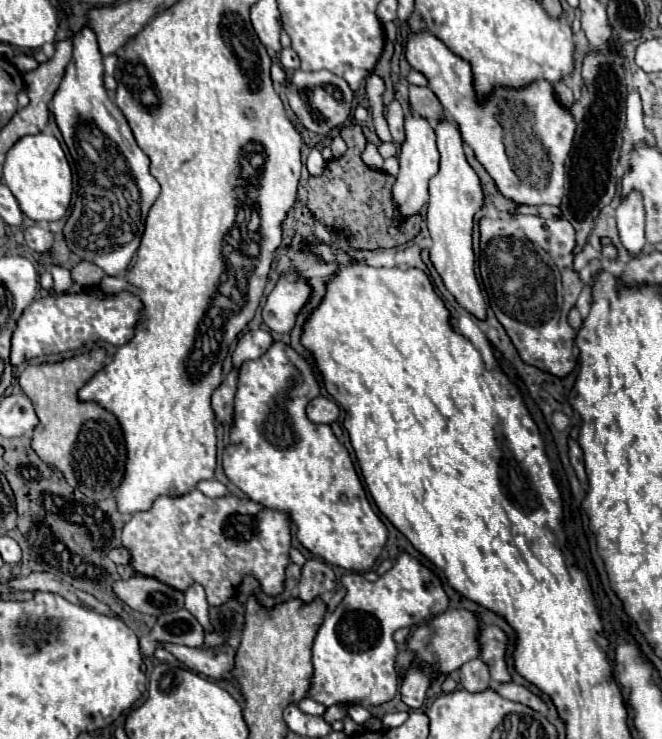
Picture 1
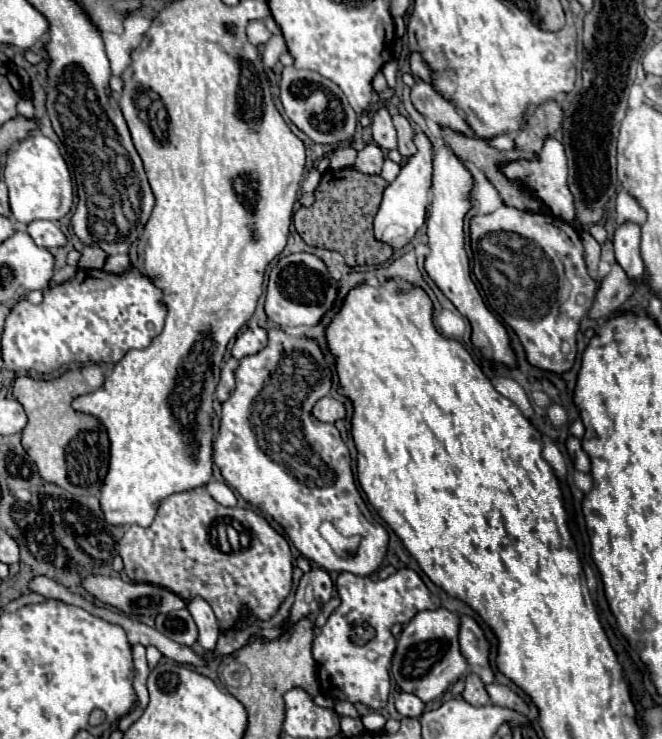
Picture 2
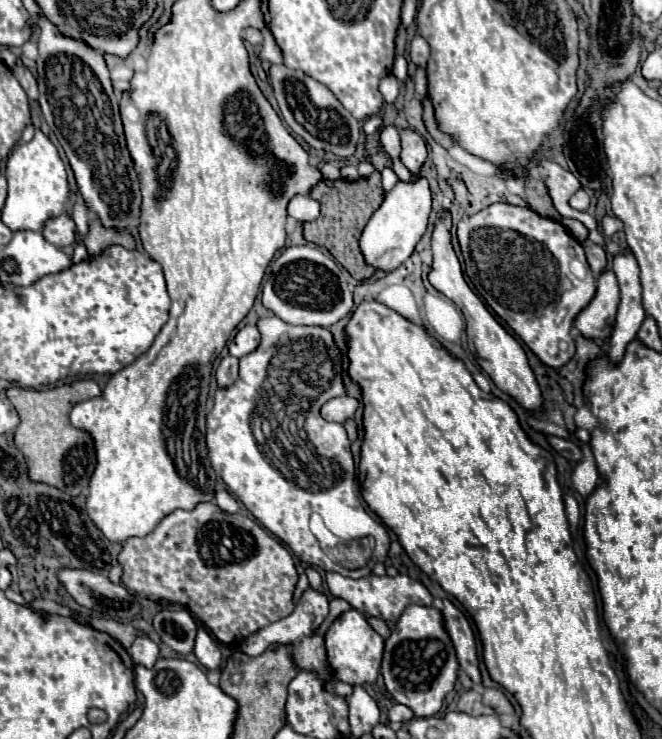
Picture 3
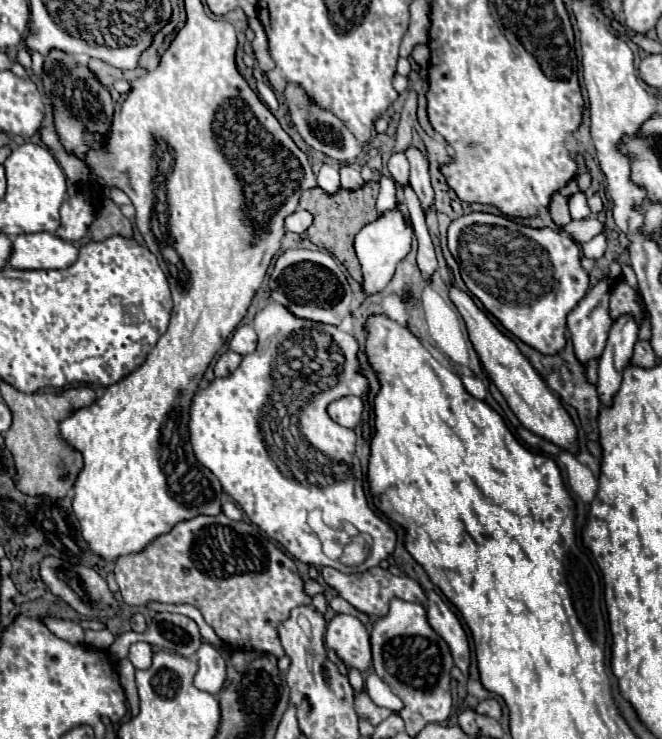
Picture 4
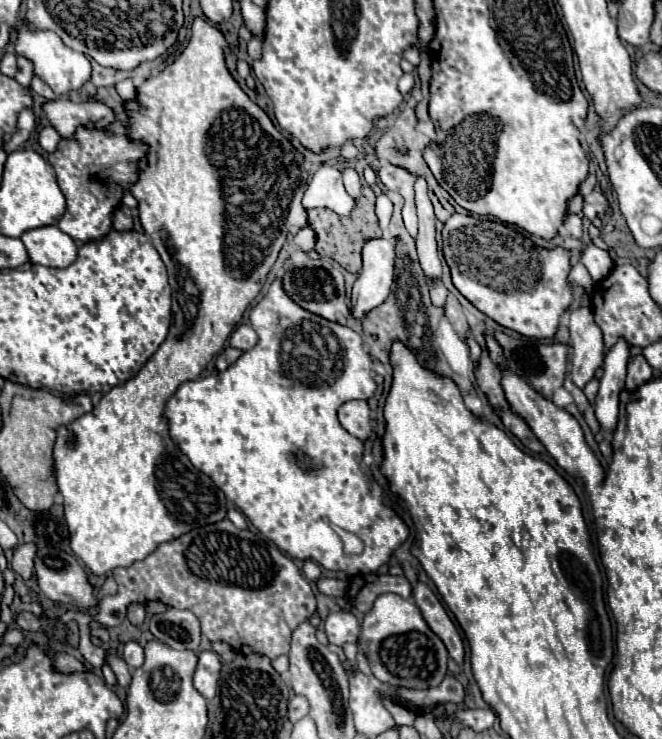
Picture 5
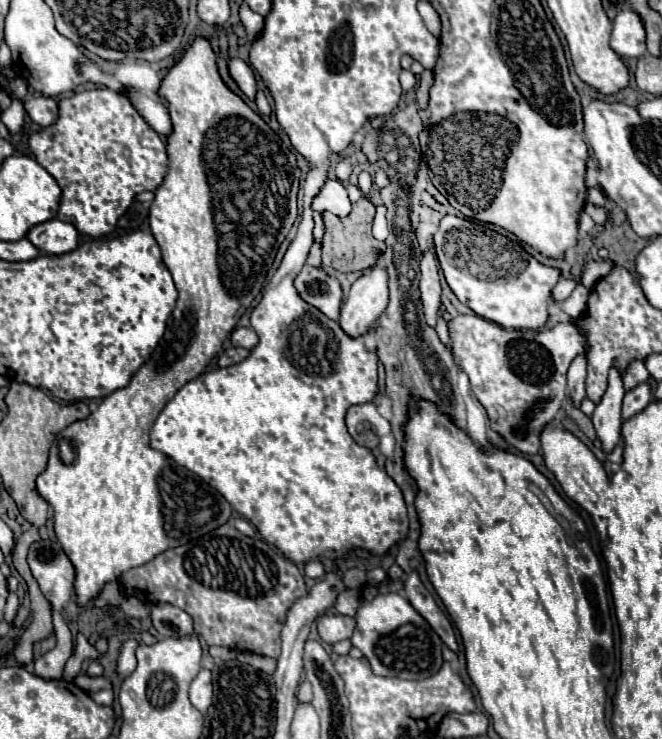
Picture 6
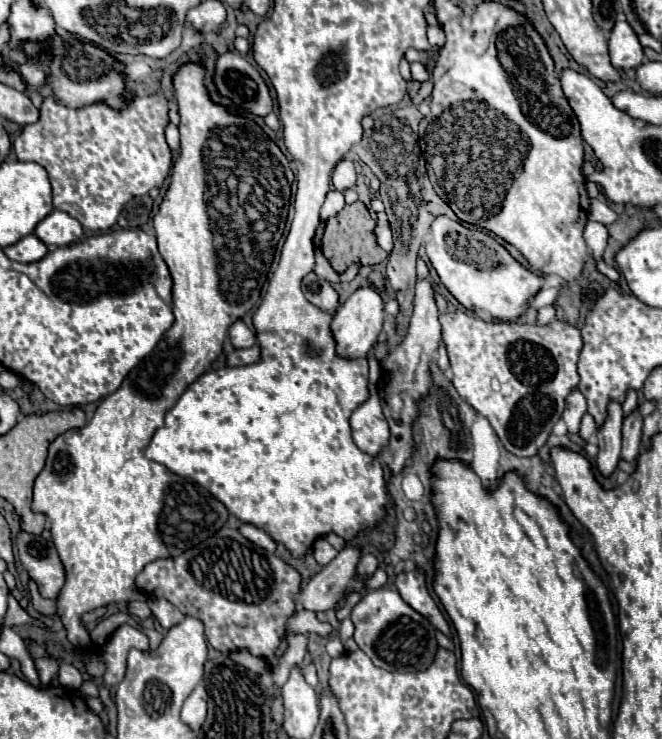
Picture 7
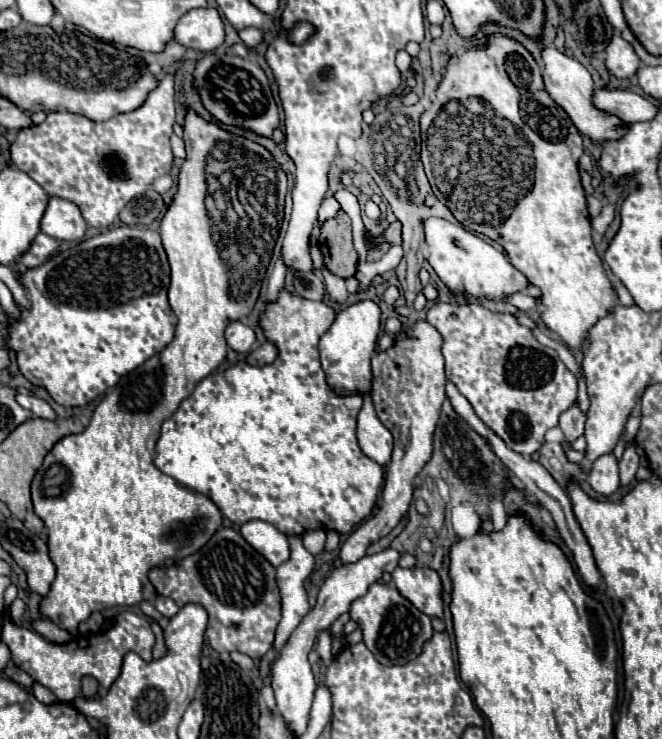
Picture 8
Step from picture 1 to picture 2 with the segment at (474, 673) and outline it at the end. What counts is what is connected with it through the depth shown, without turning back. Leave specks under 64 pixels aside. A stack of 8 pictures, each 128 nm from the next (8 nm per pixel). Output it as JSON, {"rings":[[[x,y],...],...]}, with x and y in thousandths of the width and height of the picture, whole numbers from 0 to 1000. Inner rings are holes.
{"rings":[[[713,909],[704,915],[704,931],[701,931],[698,942],[701,942],[701,947],[704,947],[707,953],[713,953],[713,955],[734,955],[734,953],[740,950],[728,920],[725,920],[719,912],[713,912]]]}

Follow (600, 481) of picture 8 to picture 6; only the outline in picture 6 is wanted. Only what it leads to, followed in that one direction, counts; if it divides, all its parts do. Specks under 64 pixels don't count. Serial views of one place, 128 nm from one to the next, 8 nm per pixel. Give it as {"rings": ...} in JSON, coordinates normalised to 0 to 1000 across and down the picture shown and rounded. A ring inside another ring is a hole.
{"rings":[[[921,501],[921,512],[918,512],[918,528],[909,539],[909,544],[900,549],[894,571],[900,579],[900,587],[909,598],[909,609],[915,614],[921,614],[931,601],[937,598],[937,576],[940,576],[940,566],[937,566],[937,552],[940,552],[940,539],[943,539],[943,522],[940,522],[940,512],[934,506],[934,501]]]}

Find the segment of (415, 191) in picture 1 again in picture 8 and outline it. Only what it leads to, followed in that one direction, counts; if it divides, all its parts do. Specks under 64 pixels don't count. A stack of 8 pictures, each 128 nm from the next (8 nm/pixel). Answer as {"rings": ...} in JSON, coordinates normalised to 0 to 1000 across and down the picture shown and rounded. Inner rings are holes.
{"rings":[[[547,406],[514,422],[498,447],[483,457],[486,501],[492,503],[495,522],[511,536],[532,536],[532,533],[553,536],[562,528],[559,484],[568,474],[571,449],[574,449],[574,417],[562,406]]]}

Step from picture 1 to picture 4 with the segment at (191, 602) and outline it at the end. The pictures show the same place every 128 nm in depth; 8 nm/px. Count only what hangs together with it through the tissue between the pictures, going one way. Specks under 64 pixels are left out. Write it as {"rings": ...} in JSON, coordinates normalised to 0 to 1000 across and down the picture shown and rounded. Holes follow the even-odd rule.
{"rings":[[[305,871],[302,880],[296,882],[299,888],[299,909],[293,915],[293,928],[317,936],[317,939],[329,939],[338,920],[341,920],[341,896],[332,888],[332,882],[320,874],[320,871]]]}

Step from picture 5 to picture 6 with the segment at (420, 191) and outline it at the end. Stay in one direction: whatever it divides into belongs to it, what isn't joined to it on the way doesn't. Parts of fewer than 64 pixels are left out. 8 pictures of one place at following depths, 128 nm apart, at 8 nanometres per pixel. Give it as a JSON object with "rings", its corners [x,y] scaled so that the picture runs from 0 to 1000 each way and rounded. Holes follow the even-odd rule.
{"rings":[[[644,341],[634,355],[634,409],[644,438],[650,444],[659,441],[662,417],[665,417],[665,373],[662,373],[662,355],[656,341]]]}

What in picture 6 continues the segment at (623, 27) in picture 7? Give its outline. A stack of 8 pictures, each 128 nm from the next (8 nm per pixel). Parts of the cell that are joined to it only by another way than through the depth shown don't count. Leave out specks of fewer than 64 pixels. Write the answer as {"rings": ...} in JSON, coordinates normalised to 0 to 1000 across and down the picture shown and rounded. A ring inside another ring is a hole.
{"rings":[[[943,14],[927,24],[921,65],[937,78],[967,78],[976,73],[976,43],[973,35],[955,14]]]}

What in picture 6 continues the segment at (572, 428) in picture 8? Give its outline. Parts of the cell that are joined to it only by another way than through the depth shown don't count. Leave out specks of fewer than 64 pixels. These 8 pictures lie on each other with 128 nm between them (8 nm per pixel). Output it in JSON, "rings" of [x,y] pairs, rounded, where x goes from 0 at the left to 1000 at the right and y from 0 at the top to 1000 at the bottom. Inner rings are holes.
{"rings":[[[873,482],[861,501],[858,501],[858,539],[864,541],[864,547],[873,552],[876,544],[885,539],[885,528],[882,528],[882,512],[885,512],[885,484]]]}

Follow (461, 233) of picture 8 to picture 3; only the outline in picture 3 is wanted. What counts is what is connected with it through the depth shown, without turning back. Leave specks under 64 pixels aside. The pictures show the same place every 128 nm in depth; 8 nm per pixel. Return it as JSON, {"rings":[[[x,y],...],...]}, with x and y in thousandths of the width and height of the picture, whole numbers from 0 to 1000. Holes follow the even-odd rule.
{"rings":[[[743,276],[725,284],[722,290],[701,292],[689,306],[689,319],[701,346],[701,368],[716,384],[716,392],[825,495],[852,495],[867,482],[867,460],[861,457],[864,433],[888,411],[888,403],[897,395],[894,371],[888,371],[885,379],[873,379],[870,373],[864,376],[864,368],[858,363],[867,346],[882,355],[879,333],[855,314],[855,309],[846,300],[822,295],[801,281],[770,276]],[[867,384],[885,384],[885,395],[873,398],[873,403],[864,403],[864,409],[855,411],[852,401],[858,392],[864,392]],[[846,417],[855,417],[855,428],[846,433],[846,438],[840,438],[840,425],[846,422]]]}

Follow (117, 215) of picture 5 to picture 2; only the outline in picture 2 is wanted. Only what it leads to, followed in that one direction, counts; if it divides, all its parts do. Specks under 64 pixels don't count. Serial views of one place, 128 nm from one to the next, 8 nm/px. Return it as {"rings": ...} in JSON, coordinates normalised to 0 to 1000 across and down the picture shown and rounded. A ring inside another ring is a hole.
{"rings":[[[127,333],[118,363],[148,363],[151,365],[157,360],[157,355],[160,355],[160,346],[163,344],[148,333]]]}

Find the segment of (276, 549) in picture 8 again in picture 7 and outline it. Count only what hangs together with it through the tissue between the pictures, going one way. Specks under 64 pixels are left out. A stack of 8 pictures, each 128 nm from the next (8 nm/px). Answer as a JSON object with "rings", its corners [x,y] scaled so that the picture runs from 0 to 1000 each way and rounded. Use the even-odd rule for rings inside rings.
{"rings":[[[366,709],[366,712],[363,712],[363,723],[366,723],[369,728],[375,728],[378,733],[396,739],[396,742],[405,744],[405,747],[417,747],[417,742],[420,742],[420,733],[417,733],[402,717],[387,714],[387,712],[381,712],[381,709]]]}

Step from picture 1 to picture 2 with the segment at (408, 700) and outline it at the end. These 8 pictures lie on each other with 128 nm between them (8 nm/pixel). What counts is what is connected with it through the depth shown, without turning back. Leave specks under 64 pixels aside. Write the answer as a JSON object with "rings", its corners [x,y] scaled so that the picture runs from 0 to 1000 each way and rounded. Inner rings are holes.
{"rings":[[[601,939],[601,945],[598,945],[598,961],[601,961],[604,969],[631,972],[640,963],[640,953],[625,939]]]}

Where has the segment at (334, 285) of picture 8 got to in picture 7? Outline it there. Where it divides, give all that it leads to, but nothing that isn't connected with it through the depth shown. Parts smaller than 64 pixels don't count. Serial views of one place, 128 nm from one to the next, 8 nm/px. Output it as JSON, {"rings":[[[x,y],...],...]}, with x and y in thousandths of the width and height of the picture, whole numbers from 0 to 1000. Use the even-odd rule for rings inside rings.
{"rings":[[[483,338],[477,341],[477,363],[474,363],[474,368],[477,368],[483,376],[492,376],[498,384],[511,384],[511,382],[514,382],[514,373],[502,365],[498,355],[489,349],[489,344],[486,344]]]}

